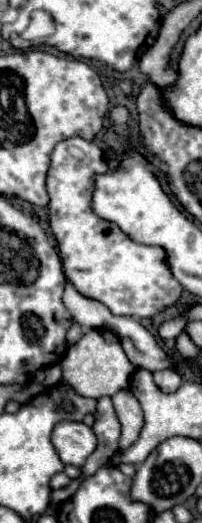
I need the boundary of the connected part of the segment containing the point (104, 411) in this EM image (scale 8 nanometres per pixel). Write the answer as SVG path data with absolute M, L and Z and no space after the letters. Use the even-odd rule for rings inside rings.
M100 398L94 418L96 422L92 430L98 436L98 448L82 466L82 474L84 474L82 478L92 476L100 466L106 466L108 458L112 458L112 454L118 450L118 440L120 440L120 420L114 412L110 398Z

